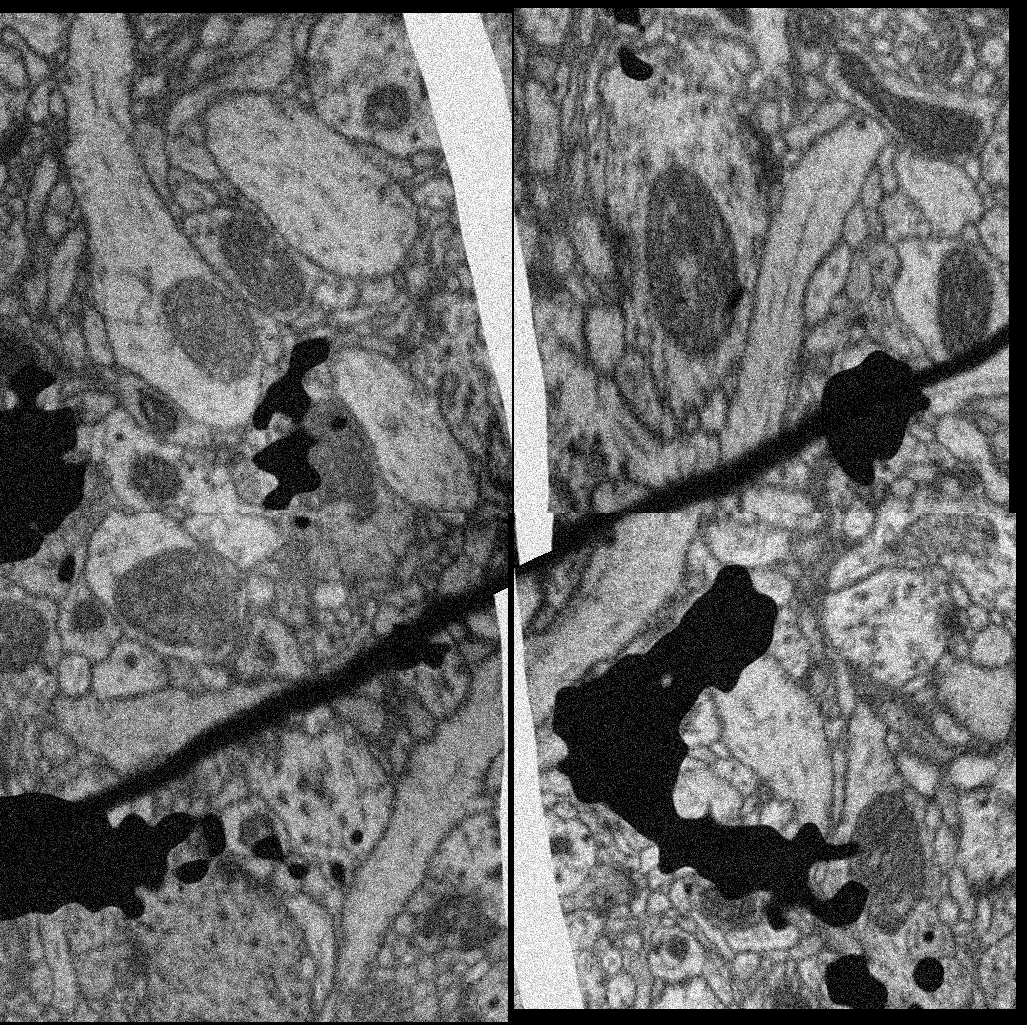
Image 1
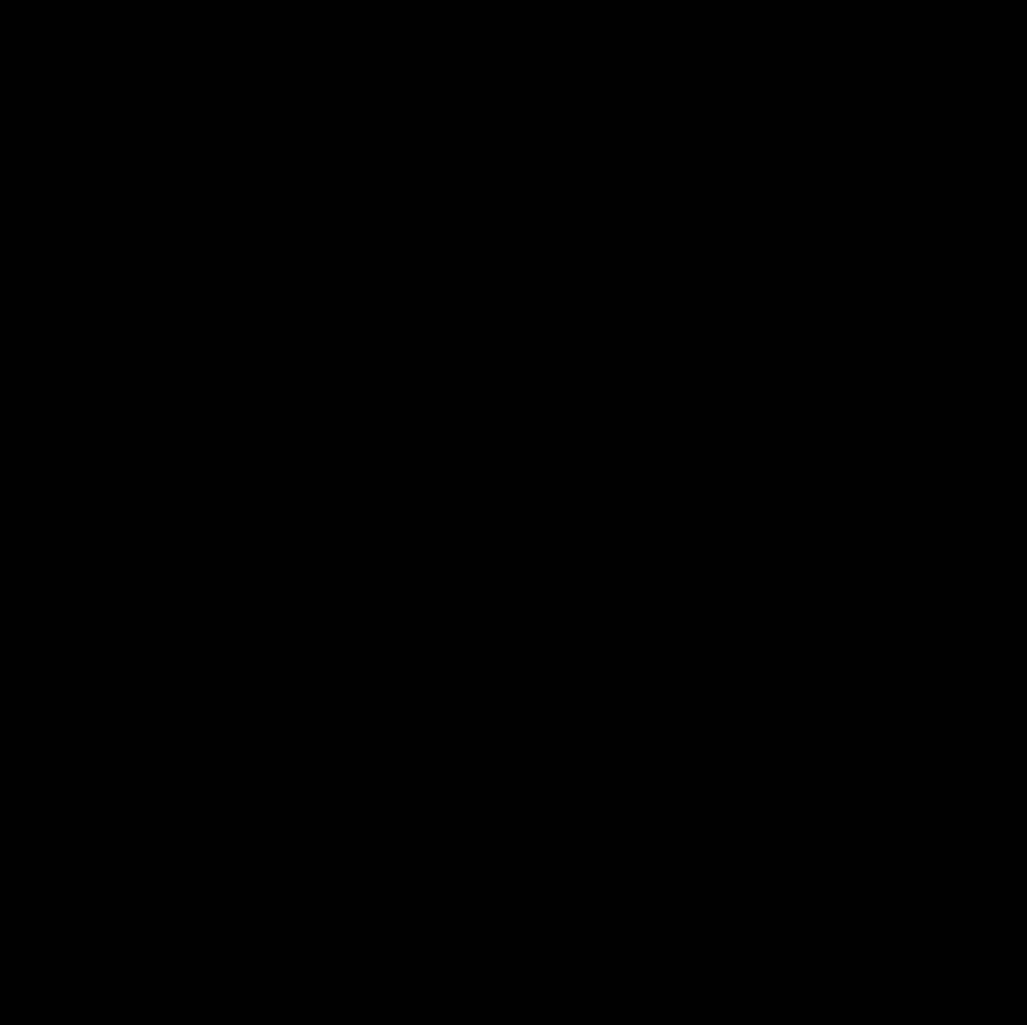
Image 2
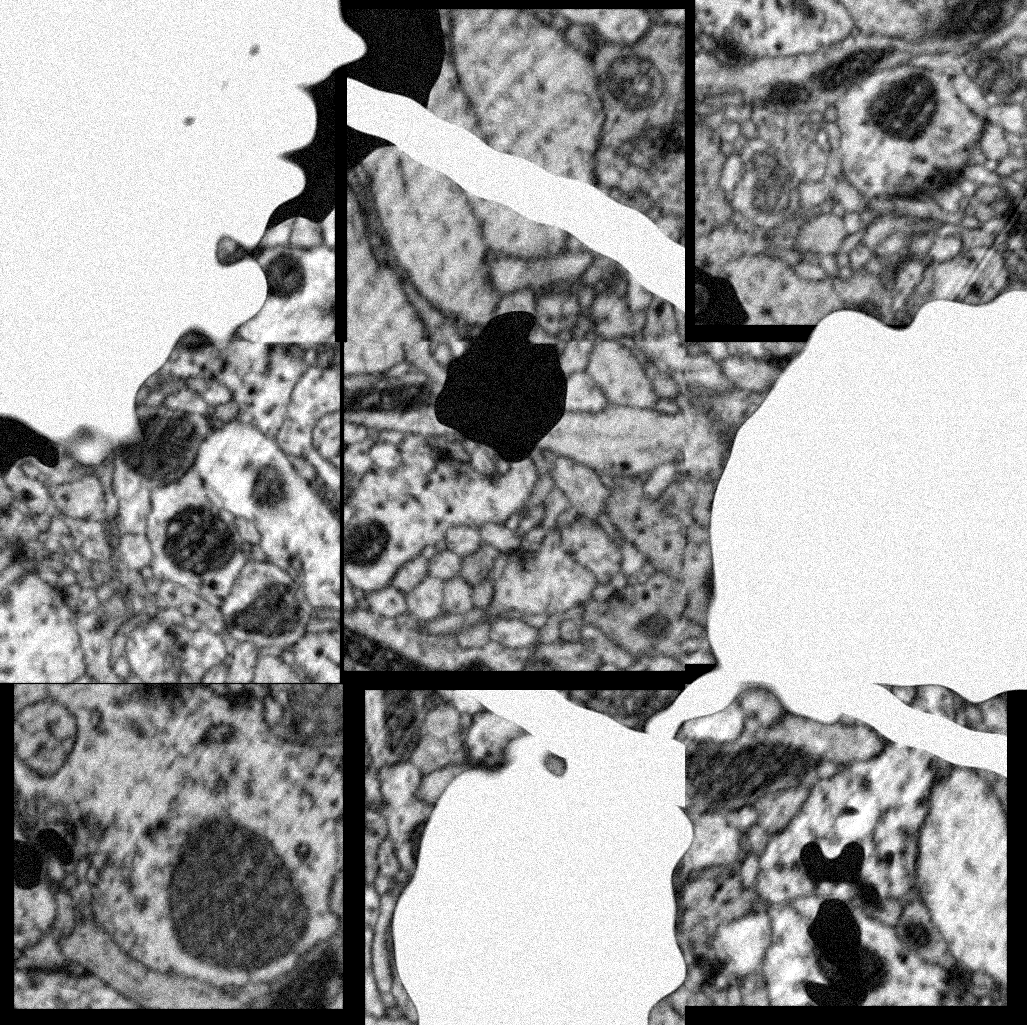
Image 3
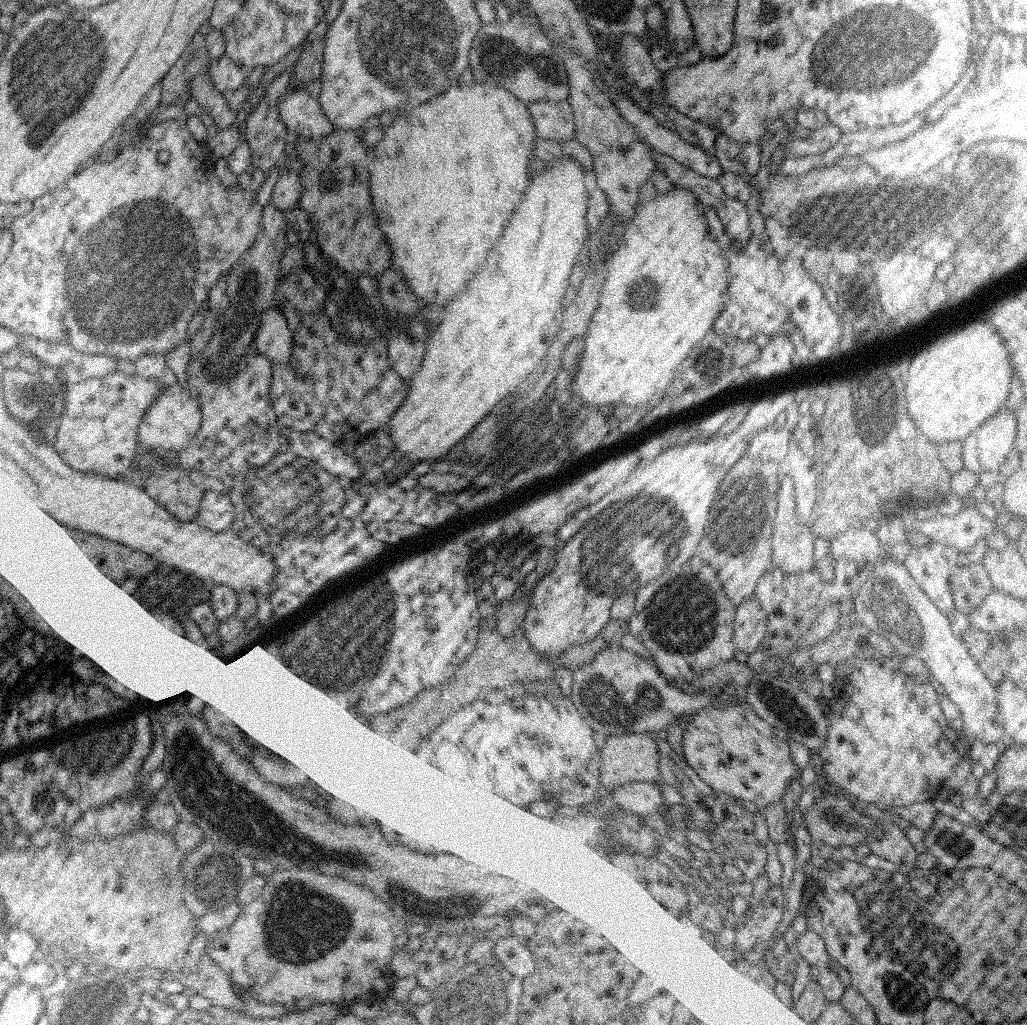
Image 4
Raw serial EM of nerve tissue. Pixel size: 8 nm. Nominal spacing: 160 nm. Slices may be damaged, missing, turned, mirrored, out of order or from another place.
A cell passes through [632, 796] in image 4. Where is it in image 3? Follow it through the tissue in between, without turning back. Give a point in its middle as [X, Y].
[577, 394]

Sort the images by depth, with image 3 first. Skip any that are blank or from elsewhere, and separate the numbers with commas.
3, 4, 1

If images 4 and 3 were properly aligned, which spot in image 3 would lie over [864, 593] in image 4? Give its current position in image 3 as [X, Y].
[28, 515]

